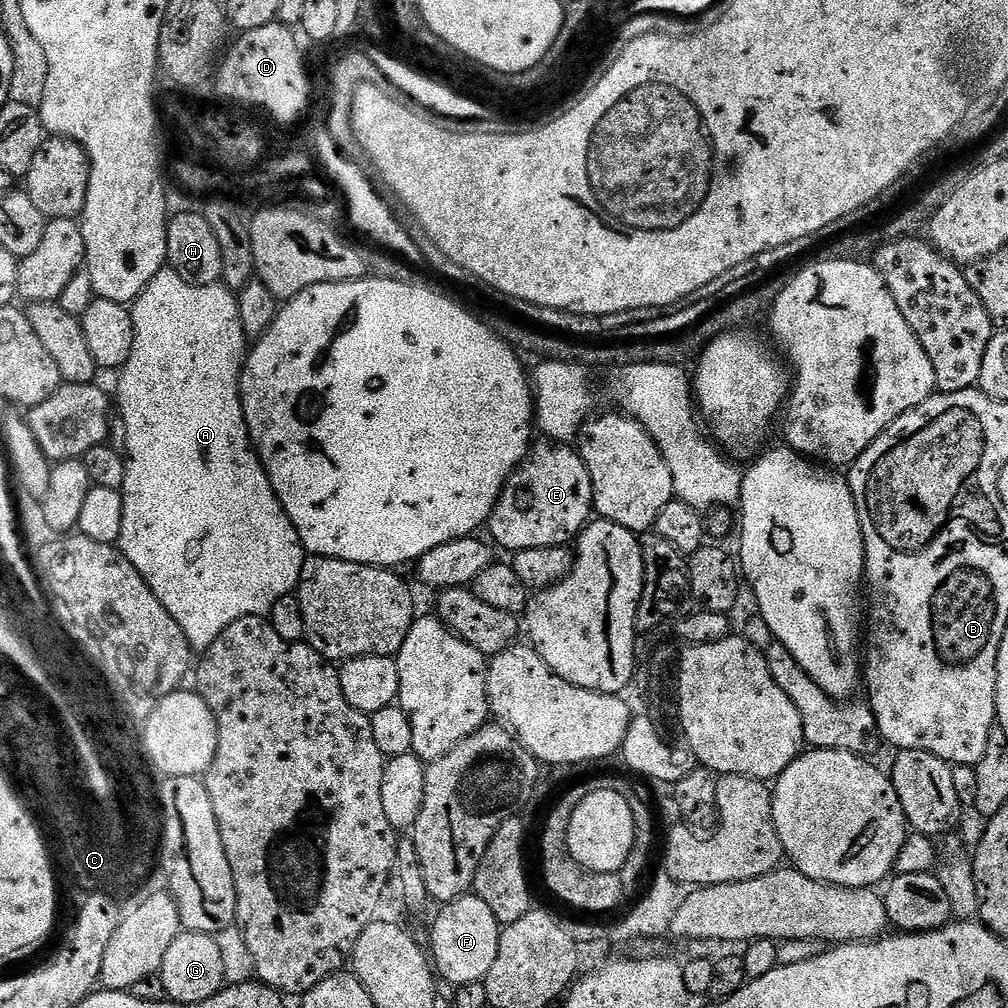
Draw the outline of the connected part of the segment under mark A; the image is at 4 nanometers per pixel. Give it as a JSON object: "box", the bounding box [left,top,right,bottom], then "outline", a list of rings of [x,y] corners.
{"box":[116,266,306,650],"outline":[[[165,266],[158,274],[154,274],[154,278],[150,278],[148,285],[132,301],[130,311],[134,322],[134,350],[130,350],[130,358],[124,363],[123,368],[119,369],[120,385],[116,388],[117,394],[120,395],[118,416],[124,419],[123,451],[126,453],[126,478],[122,489],[124,505],[118,547],[138,570],[138,574],[142,574],[158,602],[162,602],[162,606],[171,614],[174,622],[178,622],[182,634],[186,634],[188,645],[193,650],[207,650],[220,637],[222,630],[226,630],[226,626],[247,616],[264,616],[271,613],[272,607],[281,598],[297,591],[306,559],[304,543],[285,514],[284,507],[280,505],[280,499],[272,489],[268,473],[264,471],[259,455],[248,436],[246,418],[240,401],[240,374],[244,371],[246,359],[246,337],[240,321],[237,293],[224,287],[220,282],[194,286],[186,282],[186,278],[179,276],[173,268]]]}

